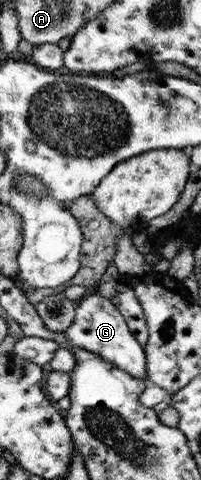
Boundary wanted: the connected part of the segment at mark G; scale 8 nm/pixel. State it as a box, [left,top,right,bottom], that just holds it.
[64,291,150,383]

